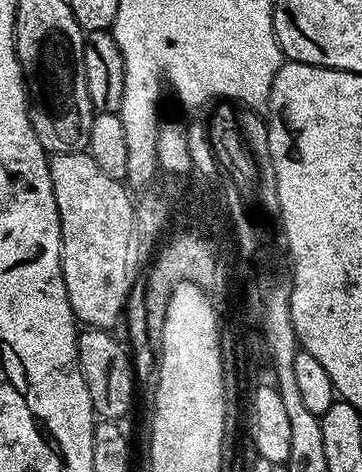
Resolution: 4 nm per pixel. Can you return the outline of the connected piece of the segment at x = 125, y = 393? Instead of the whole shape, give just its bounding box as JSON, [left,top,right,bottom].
[77,328,134,420]

